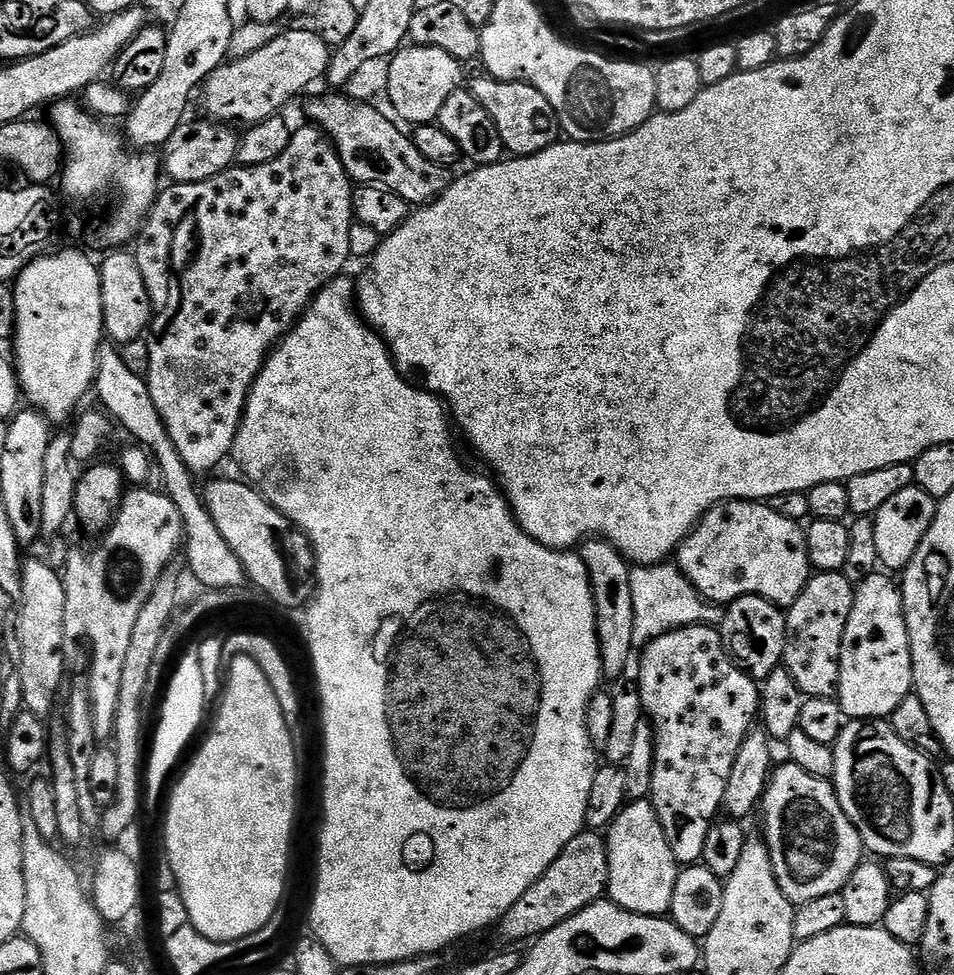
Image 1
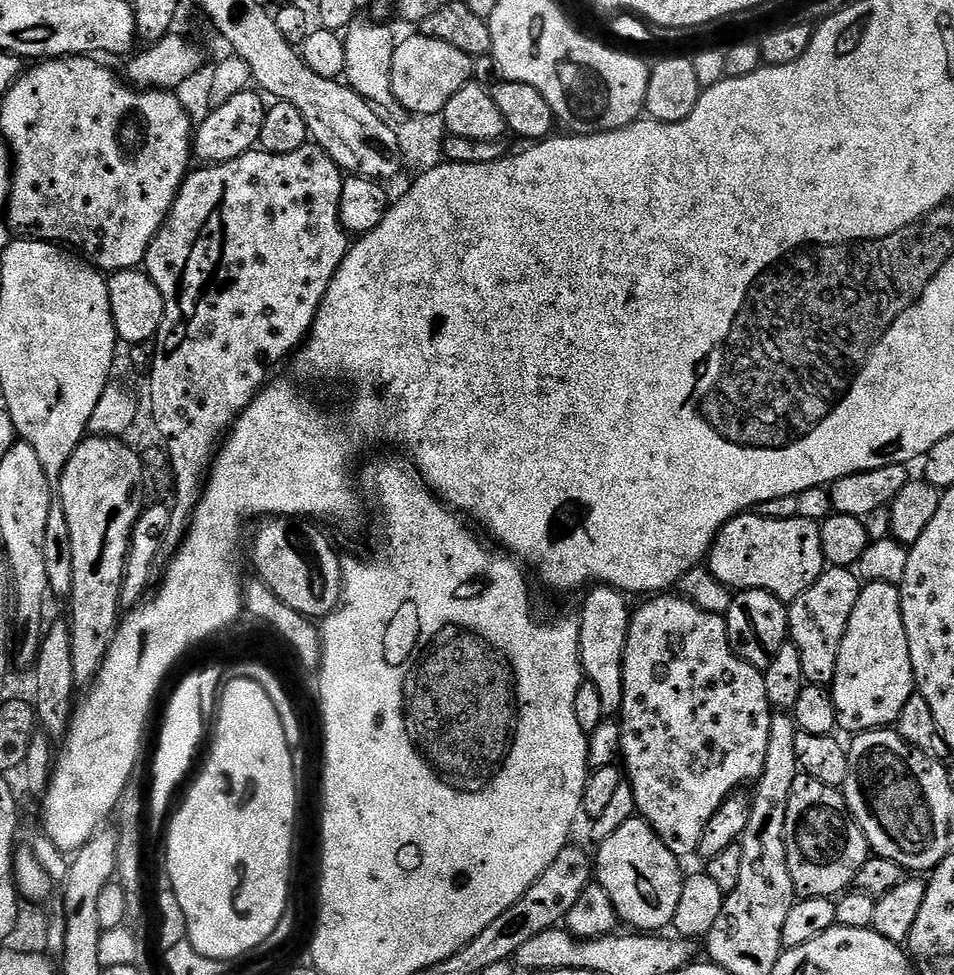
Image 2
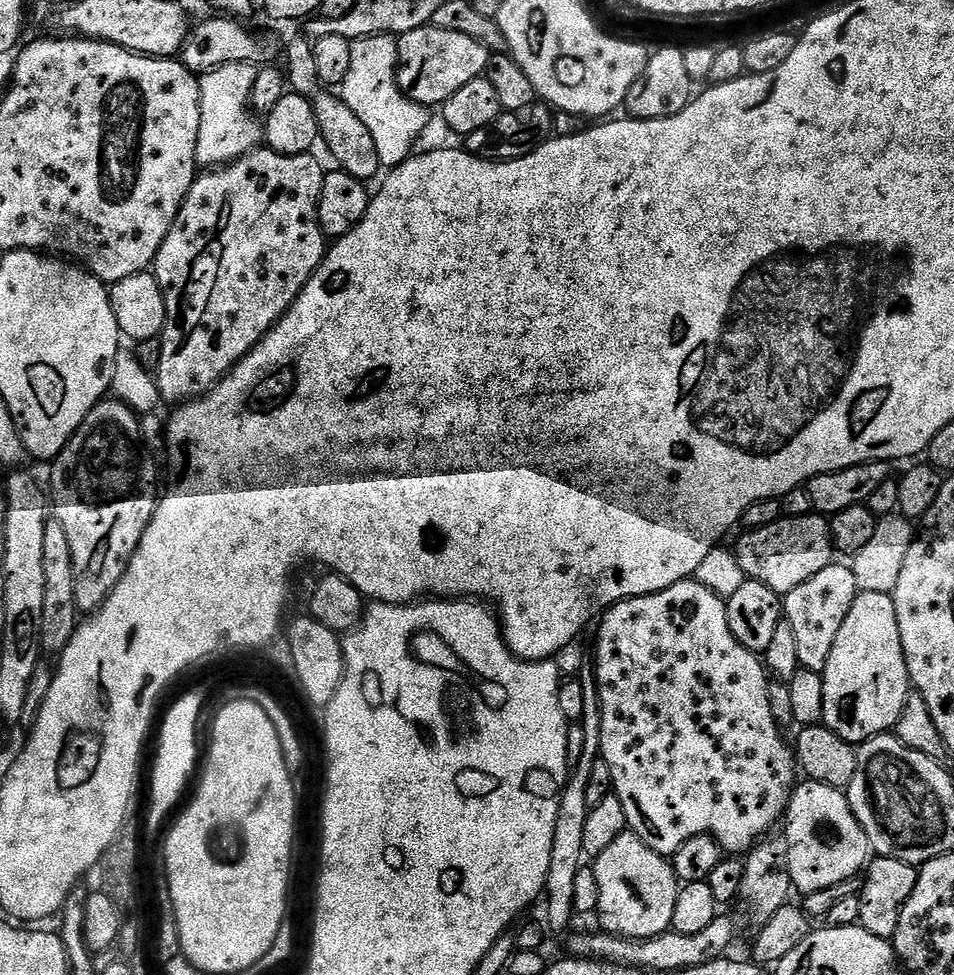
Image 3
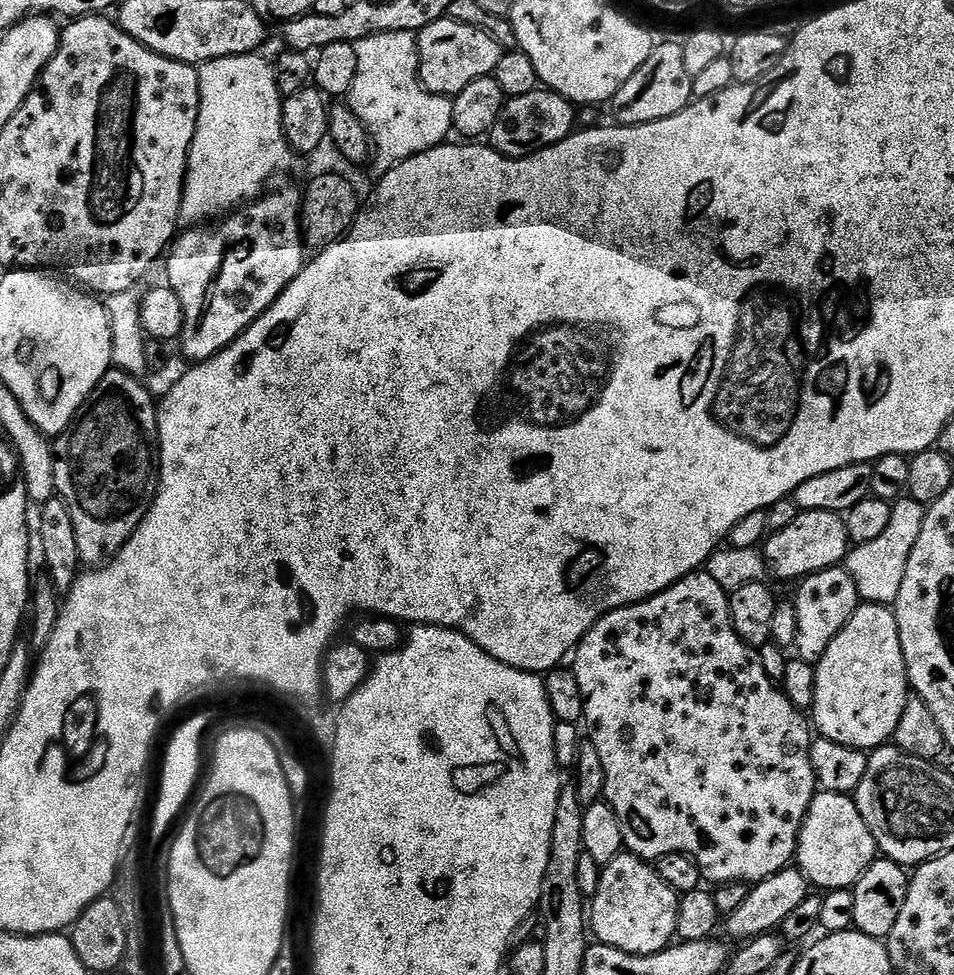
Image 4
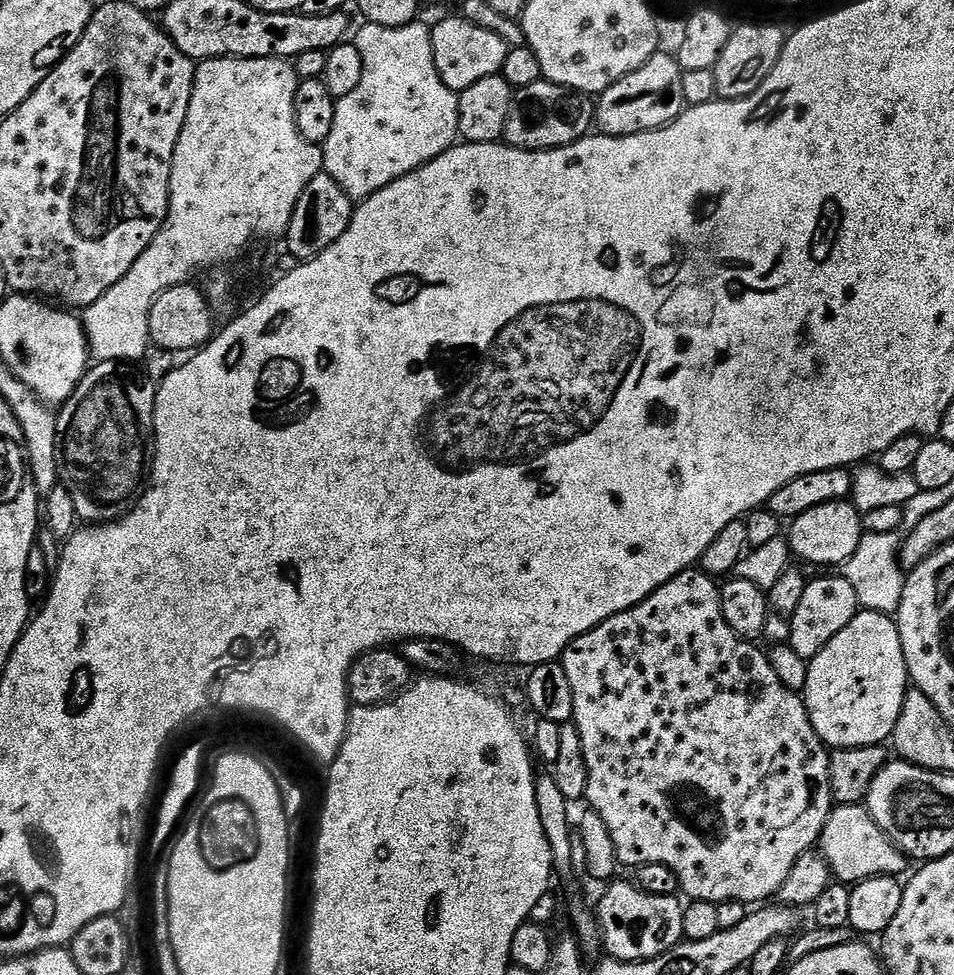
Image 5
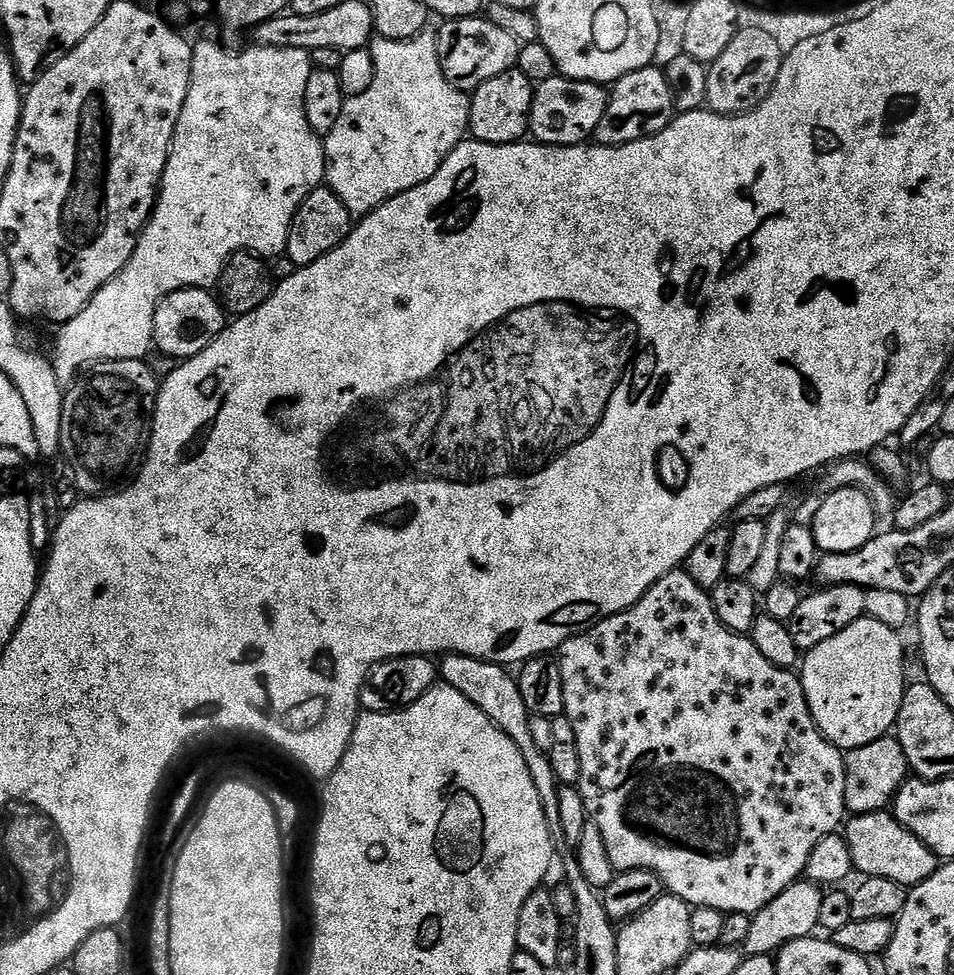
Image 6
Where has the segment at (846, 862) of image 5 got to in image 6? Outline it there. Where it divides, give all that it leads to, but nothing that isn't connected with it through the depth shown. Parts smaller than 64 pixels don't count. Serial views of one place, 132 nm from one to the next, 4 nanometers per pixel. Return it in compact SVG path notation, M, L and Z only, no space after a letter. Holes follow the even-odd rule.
M891 811L852 816L842 834L850 846L852 867L861 877L890 878L890 882L898 882L903 888L911 890L926 882L926 878L933 876L937 870L938 857L932 853L930 846L910 834L910 830L899 824Z

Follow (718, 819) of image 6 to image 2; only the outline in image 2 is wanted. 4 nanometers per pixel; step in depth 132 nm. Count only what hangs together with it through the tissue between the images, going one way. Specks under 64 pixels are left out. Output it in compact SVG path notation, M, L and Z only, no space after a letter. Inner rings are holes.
M656 594L639 609L632 613L630 628L626 634L626 650L622 662L622 706L618 723L620 726L620 756L622 768L626 773L626 782L634 790L634 802L637 813L650 827L656 831L656 837L674 853L677 858L685 858L700 847L702 830L706 822L743 784L751 785L760 779L762 766L766 766L766 742L770 742L770 726L774 709L766 698L766 682L764 673L759 668L750 666L743 658L737 656L736 651L728 641L728 621L721 613L707 612L696 604L690 603L680 594Z

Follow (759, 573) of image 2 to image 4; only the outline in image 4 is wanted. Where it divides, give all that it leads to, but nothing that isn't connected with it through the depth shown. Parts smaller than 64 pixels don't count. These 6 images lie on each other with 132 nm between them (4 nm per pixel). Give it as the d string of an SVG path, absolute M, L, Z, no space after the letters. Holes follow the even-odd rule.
M826 510L801 512L791 526L786 526L786 530L768 536L762 551L769 573L780 580L799 582L805 576L813 576L815 572L843 565L850 551L844 517L841 513Z

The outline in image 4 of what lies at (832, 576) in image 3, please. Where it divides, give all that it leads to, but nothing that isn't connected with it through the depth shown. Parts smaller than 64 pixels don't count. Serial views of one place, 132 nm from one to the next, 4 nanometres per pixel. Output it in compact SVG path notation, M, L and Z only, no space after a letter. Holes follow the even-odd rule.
M837 566L815 572L813 576L805 576L799 581L794 597L798 614L798 638L794 652L799 659L813 666L819 664L822 654L826 654L826 646L834 642L834 638L850 622L850 618L860 607L862 601L858 594L858 586L854 586L854 578L850 578L847 567Z

